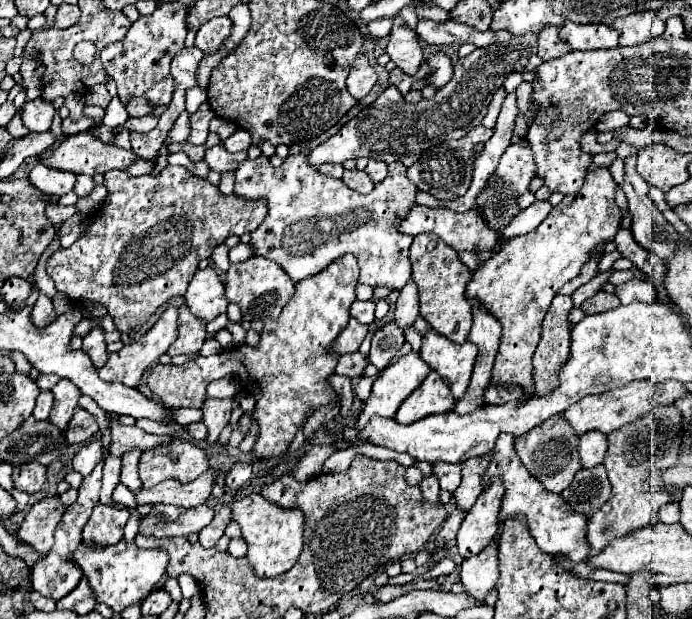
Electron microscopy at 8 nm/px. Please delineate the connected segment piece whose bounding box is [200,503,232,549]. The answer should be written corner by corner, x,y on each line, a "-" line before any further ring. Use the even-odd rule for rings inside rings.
224,505
212,519
212,523
208,527
204,527
204,531
200,531
200,545
210,549
216,545
216,541
224,535
224,527
228,521
232,521
232,515
230,515
230,505

